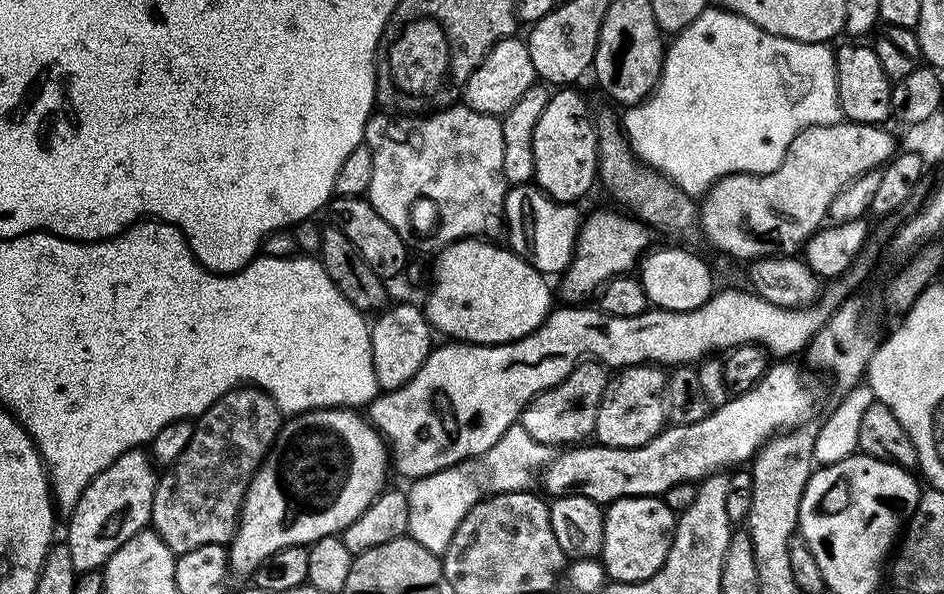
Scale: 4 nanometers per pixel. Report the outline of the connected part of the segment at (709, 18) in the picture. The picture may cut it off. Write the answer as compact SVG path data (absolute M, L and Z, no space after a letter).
M709 6L701 16L694 18L694 22L690 22L690 26L686 26L686 30L675 33L671 37L664 54L664 65L660 71L660 80L656 83L655 90L643 104L631 105L625 112L628 113L622 116L622 131L624 139L632 147L632 153L636 155L636 159L653 168L660 175L667 176L687 196L700 198L722 178L726 178L735 172L766 174L778 170L790 142L802 129L810 126L841 123L840 103L836 97L836 54L827 43L807 44L806 42L775 36L758 26L754 26L754 22L750 22L746 18L735 16L733 12L725 12L722 8Z

